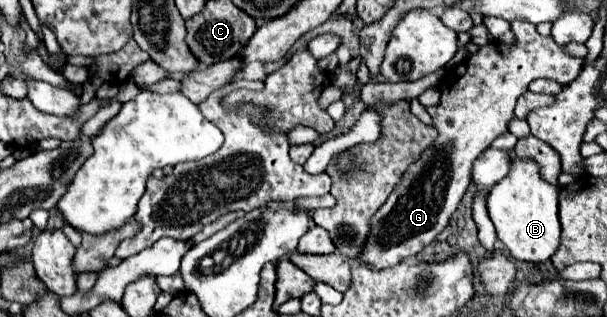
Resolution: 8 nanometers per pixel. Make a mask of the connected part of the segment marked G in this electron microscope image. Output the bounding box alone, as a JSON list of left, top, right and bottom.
[360,20,584,270]

